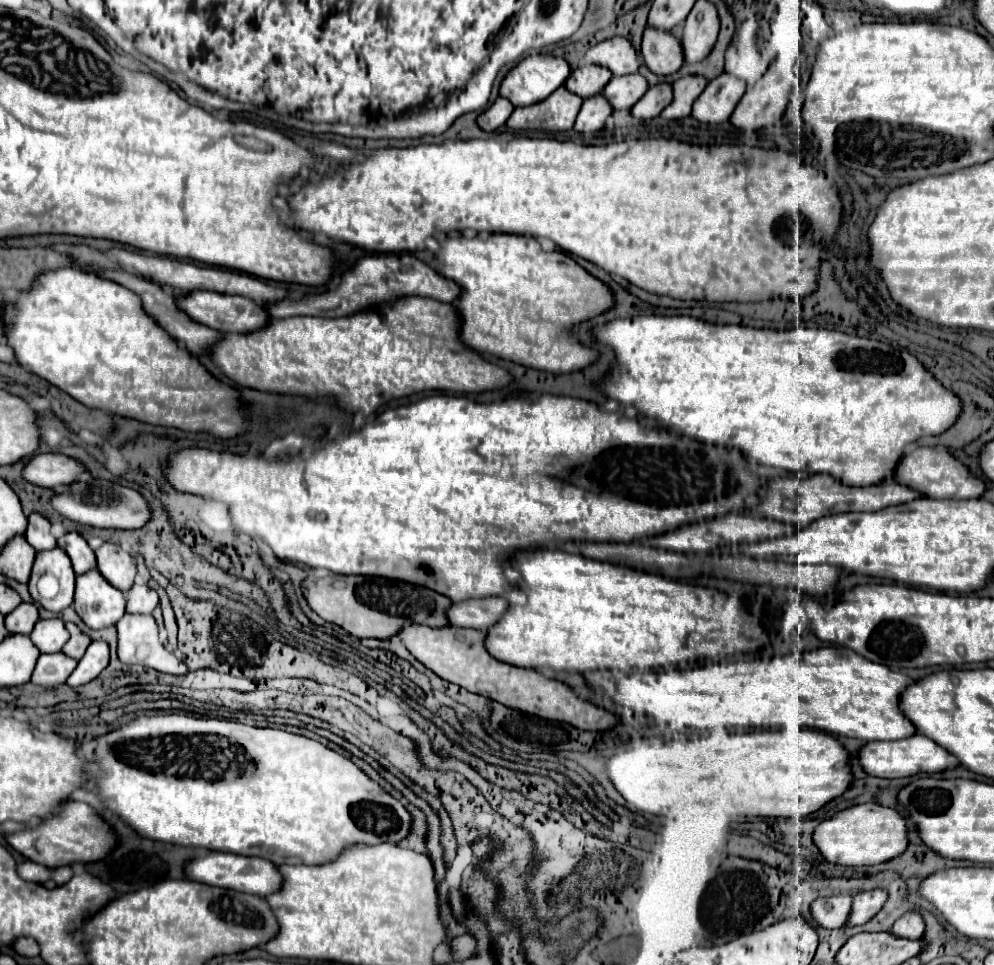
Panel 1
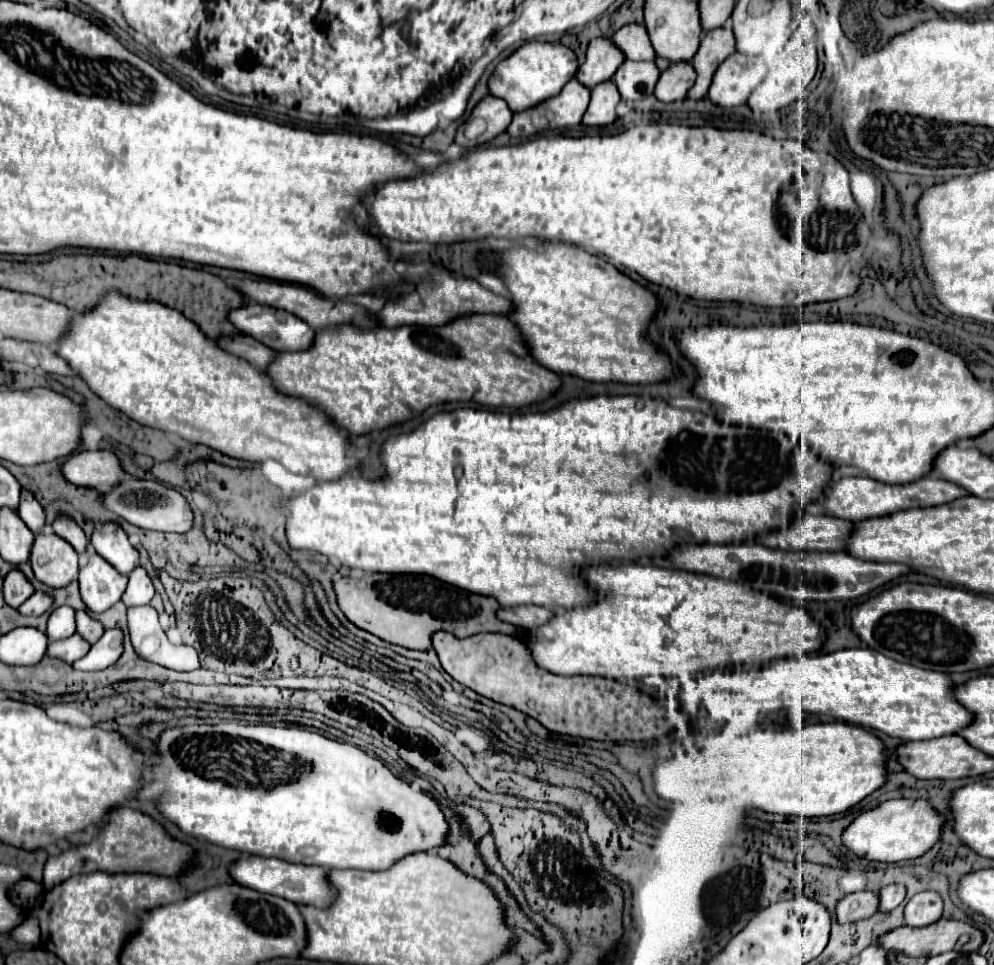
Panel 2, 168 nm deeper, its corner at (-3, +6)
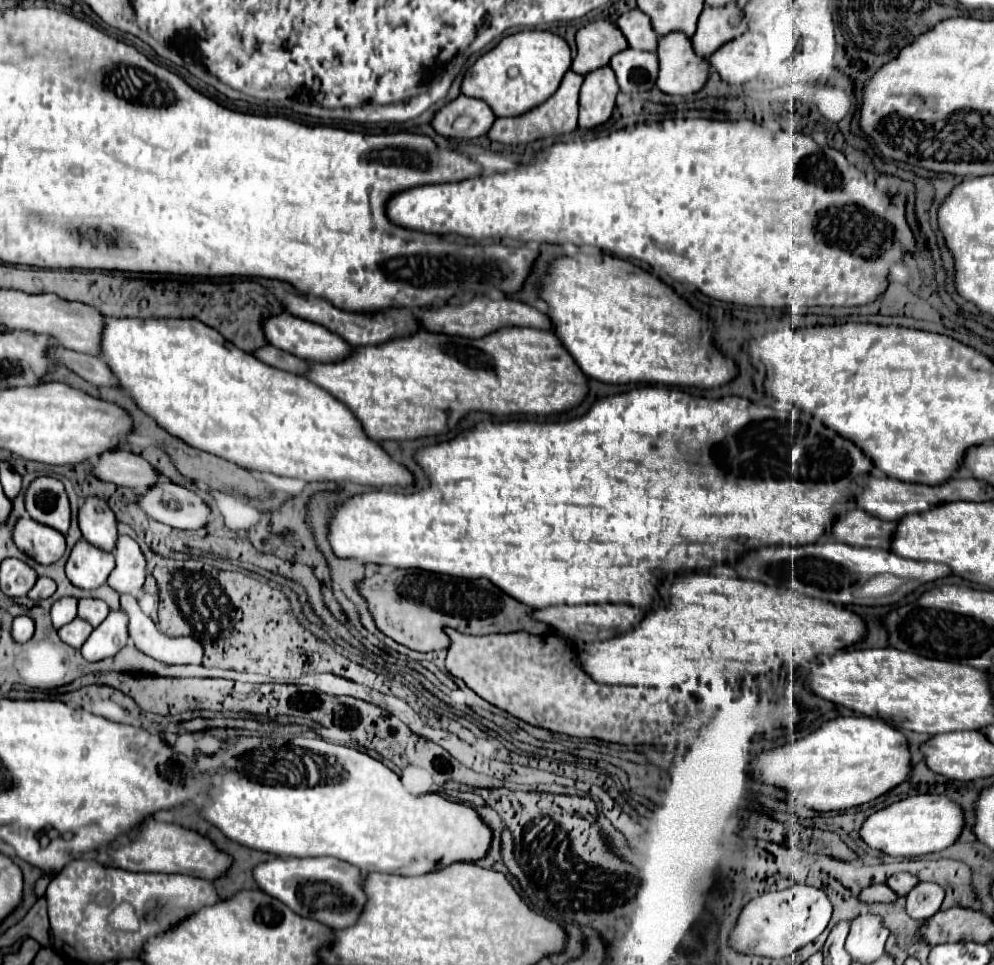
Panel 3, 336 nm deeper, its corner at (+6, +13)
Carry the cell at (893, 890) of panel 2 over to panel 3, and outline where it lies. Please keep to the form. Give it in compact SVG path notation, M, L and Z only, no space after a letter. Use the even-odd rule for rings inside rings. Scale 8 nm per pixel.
M896 873L892 875L888 881L886 881L888 887L894 887L894 891L898 895L908 895L916 885L918 885L918 877L916 875L910 875L910 873Z

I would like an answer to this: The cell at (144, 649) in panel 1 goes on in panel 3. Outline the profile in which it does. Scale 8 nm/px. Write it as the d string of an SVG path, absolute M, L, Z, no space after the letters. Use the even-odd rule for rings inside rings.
M122 595L120 603L122 611L130 617L130 639L142 653L170 665L202 663L202 643L198 643L198 639L160 633L132 595Z

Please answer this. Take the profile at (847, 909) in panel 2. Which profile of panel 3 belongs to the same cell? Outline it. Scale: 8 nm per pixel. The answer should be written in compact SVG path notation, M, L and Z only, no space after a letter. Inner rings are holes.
M872 885L862 891L860 895L862 901L880 901L880 903L890 903L896 901L898 895L888 887L888 885Z

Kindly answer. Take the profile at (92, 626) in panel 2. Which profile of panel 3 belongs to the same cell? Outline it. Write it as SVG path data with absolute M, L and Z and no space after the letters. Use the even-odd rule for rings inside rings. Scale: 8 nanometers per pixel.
M80 599L78 601L78 617L88 619L94 627L110 613L108 605L102 599Z

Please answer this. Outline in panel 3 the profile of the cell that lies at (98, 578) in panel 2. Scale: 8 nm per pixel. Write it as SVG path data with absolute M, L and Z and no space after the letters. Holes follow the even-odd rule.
M80 539L66 561L68 579L80 589L96 589L106 583L110 571L114 569L114 555L110 551L102 551Z

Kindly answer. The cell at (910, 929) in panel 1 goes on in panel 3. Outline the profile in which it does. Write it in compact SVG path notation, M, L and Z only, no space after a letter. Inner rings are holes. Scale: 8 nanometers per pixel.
M918 883L918 887L906 895L906 911L912 919L928 919L940 909L944 895L938 883Z

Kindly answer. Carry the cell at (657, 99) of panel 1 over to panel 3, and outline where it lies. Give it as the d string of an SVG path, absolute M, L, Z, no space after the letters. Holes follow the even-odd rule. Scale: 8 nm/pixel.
M670 33L658 41L660 75L656 85L668 95L692 95L698 93L710 75L710 61L694 55L690 37L682 33Z

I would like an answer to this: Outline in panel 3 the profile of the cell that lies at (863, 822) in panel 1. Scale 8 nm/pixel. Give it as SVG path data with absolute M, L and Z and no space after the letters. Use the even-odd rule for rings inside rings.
M914 795L906 797L882 811L876 811L862 825L862 839L882 853L894 857L922 857L928 853L944 851L954 845L964 829L962 807L944 795Z

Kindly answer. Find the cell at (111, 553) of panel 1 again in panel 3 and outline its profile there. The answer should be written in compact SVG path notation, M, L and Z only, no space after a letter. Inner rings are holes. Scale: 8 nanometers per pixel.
M86 497L78 511L78 523L82 537L104 551L114 551L118 539L116 519L108 503L100 497Z

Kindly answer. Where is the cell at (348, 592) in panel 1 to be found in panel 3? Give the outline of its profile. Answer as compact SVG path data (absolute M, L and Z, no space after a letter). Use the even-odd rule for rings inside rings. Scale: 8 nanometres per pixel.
M394 569L388 573L374 573L372 577L366 577L358 583L360 593L370 603L370 611L374 615L376 625L392 637L396 643L410 647L414 651L448 651L450 639L444 635L444 627L458 629L460 633L468 635L490 635L490 633L514 633L514 631L526 631L532 635L544 635L552 627L546 623L538 623L532 619L532 607L526 607L524 603L516 601L514 597L506 595L502 589L492 585L488 579L458 579L450 575L438 575L428 573L420 569Z

